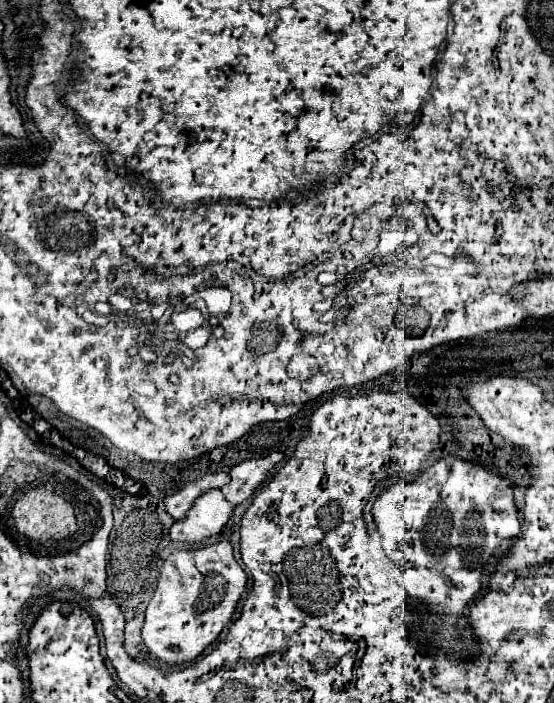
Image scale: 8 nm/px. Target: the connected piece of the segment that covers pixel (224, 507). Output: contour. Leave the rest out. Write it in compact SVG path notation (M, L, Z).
M208 490L198 496L192 508L182 520L176 520L170 528L174 542L202 542L212 534L218 534L220 528L230 520L234 506L222 496L220 490Z

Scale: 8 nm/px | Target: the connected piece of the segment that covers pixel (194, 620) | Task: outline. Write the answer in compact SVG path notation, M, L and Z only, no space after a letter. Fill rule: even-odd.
M222 538L214 544L202 546L202 548L190 548L190 550L176 550L172 552L160 570L156 594L150 600L146 608L146 620L142 626L142 638L148 650L162 660L168 666L174 664L190 664L194 662L222 632L226 624L230 624L232 614L236 610L236 604L246 588L246 572L236 562L232 554L232 544Z

